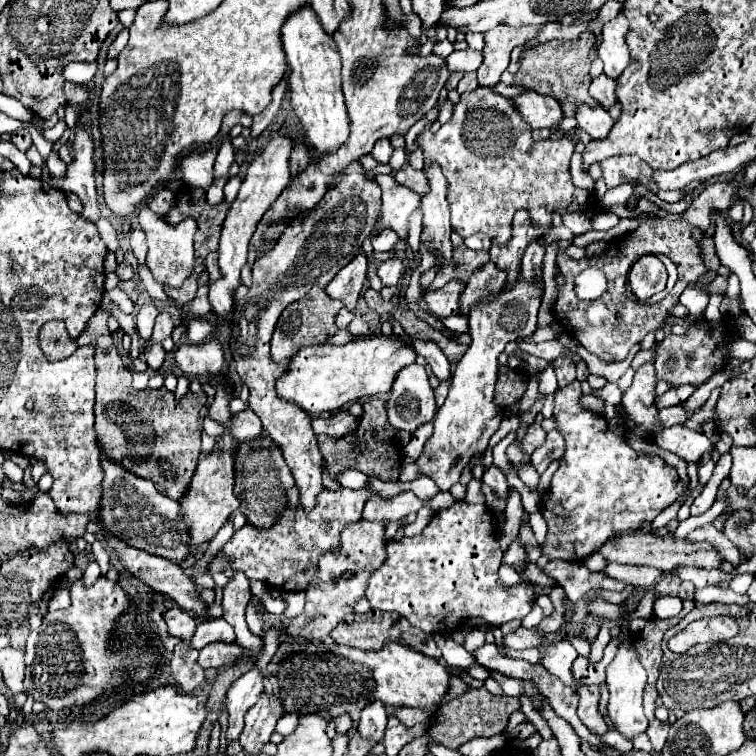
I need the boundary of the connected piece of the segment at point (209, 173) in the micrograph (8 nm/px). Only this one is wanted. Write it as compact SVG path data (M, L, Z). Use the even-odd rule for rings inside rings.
M217 147L205 149L205 151L193 151L189 157L181 161L181 171L183 171L183 181L193 183L191 187L201 187L209 189L213 183L213 163L215 163Z

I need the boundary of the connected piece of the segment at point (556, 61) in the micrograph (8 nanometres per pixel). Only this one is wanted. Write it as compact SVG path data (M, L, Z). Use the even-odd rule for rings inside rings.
M585 31L579 39L573 39L573 41L553 39L553 41L547 41L543 45L527 47L519 57L521 67L515 73L515 83L513 85L523 85L523 87L529 87L537 93L555 97L563 105L565 117L573 117L577 113L579 105L599 107L599 101L595 101L589 95L589 83L591 83L589 51L593 47L593 41L595 41L595 35Z

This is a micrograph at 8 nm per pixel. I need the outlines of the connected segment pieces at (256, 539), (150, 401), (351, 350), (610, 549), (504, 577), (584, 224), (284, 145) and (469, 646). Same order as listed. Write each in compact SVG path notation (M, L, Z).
M369 477L367 489L359 489L359 491L323 489L311 513L305 513L301 507L297 511L287 507L279 517L277 525L273 525L271 529L253 529L251 525L241 527L211 561L209 571L211 573L225 571L225 569L243 571L249 579L263 581L271 589L303 591L307 589L307 585L311 585L311 577L315 577L315 561L319 561L323 553L339 553L339 533L347 525L361 519L361 509L371 493L379 493L381 497L391 497L407 489L411 489L415 495L421 495L421 499L431 499L435 497L435 493L439 493L439 487L429 477L419 477L411 483L401 483L401 481L385 483L379 481L377 477Z
M97 311L87 329L71 341L77 341L79 347L95 347L95 367L97 367L97 385L95 385L95 431L97 439L107 447L107 455L125 465L131 473L151 479L159 493L179 501L185 493L195 465L201 453L201 433L203 423L199 417L203 403L203 393L187 395L181 401L175 401L175 395L165 387L151 391L135 391L131 387L131 371L125 369L121 355L117 353L111 331L107 329L107 313Z
M373 337L347 345L315 345L299 349L299 353L291 357L285 373L279 377L277 393L283 401L299 405L311 417L323 411L335 413L361 397L387 393L399 369L411 365L415 357L415 349L401 343L397 337Z
M627 533L627 537L615 537L615 541L607 541L601 545L599 551L607 561L627 563L627 565L649 565L663 571L671 571L675 565L689 565L689 567L703 567L703 569L717 569L723 557L709 545L709 543L687 543L685 539L659 539L653 533Z
M507 565L500 566L499 578L507 586L517 585L517 583L521 583L521 577L519 577L519 573L517 573L513 567L507 567Z
M565 213L563 215L563 225L569 227L575 235L583 235L591 231L591 219L583 213Z
M273 131L273 137L265 145L261 157L257 157L247 169L247 177L241 183L239 195L231 203L227 217L223 221L223 229L221 229L221 239L219 239L221 279L209 281L211 315L227 315L233 309L233 291L241 285L241 269L247 263L247 247L249 247L249 239L255 231L255 225L259 223L263 213L271 207L271 203L277 199L277 195L285 189L285 185L291 179L291 167L289 167L291 149L293 149L293 141L287 135Z
M471 631L471 633L467 633L465 643L463 643L463 647L465 647L469 653L475 653L475 649L479 649L479 647L483 647L483 645L485 645L485 633L483 633L483 631Z

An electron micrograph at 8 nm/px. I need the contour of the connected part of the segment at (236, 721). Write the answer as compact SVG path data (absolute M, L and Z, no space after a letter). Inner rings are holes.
M259 669L247 671L231 685L231 689L227 691L227 711L229 711L227 743L239 737L239 733L243 731L243 717L255 705L261 693L263 693L263 683Z

